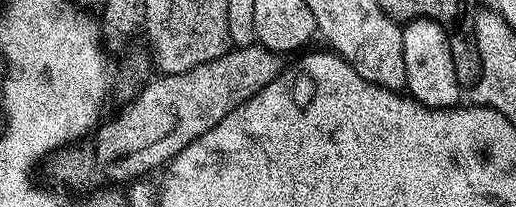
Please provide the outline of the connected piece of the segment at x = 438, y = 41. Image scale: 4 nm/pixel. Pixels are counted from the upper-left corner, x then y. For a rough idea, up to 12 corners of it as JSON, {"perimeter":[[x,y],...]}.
{"perimeter":[[434,19],[402,27],[405,90],[457,107],[450,36]]}

